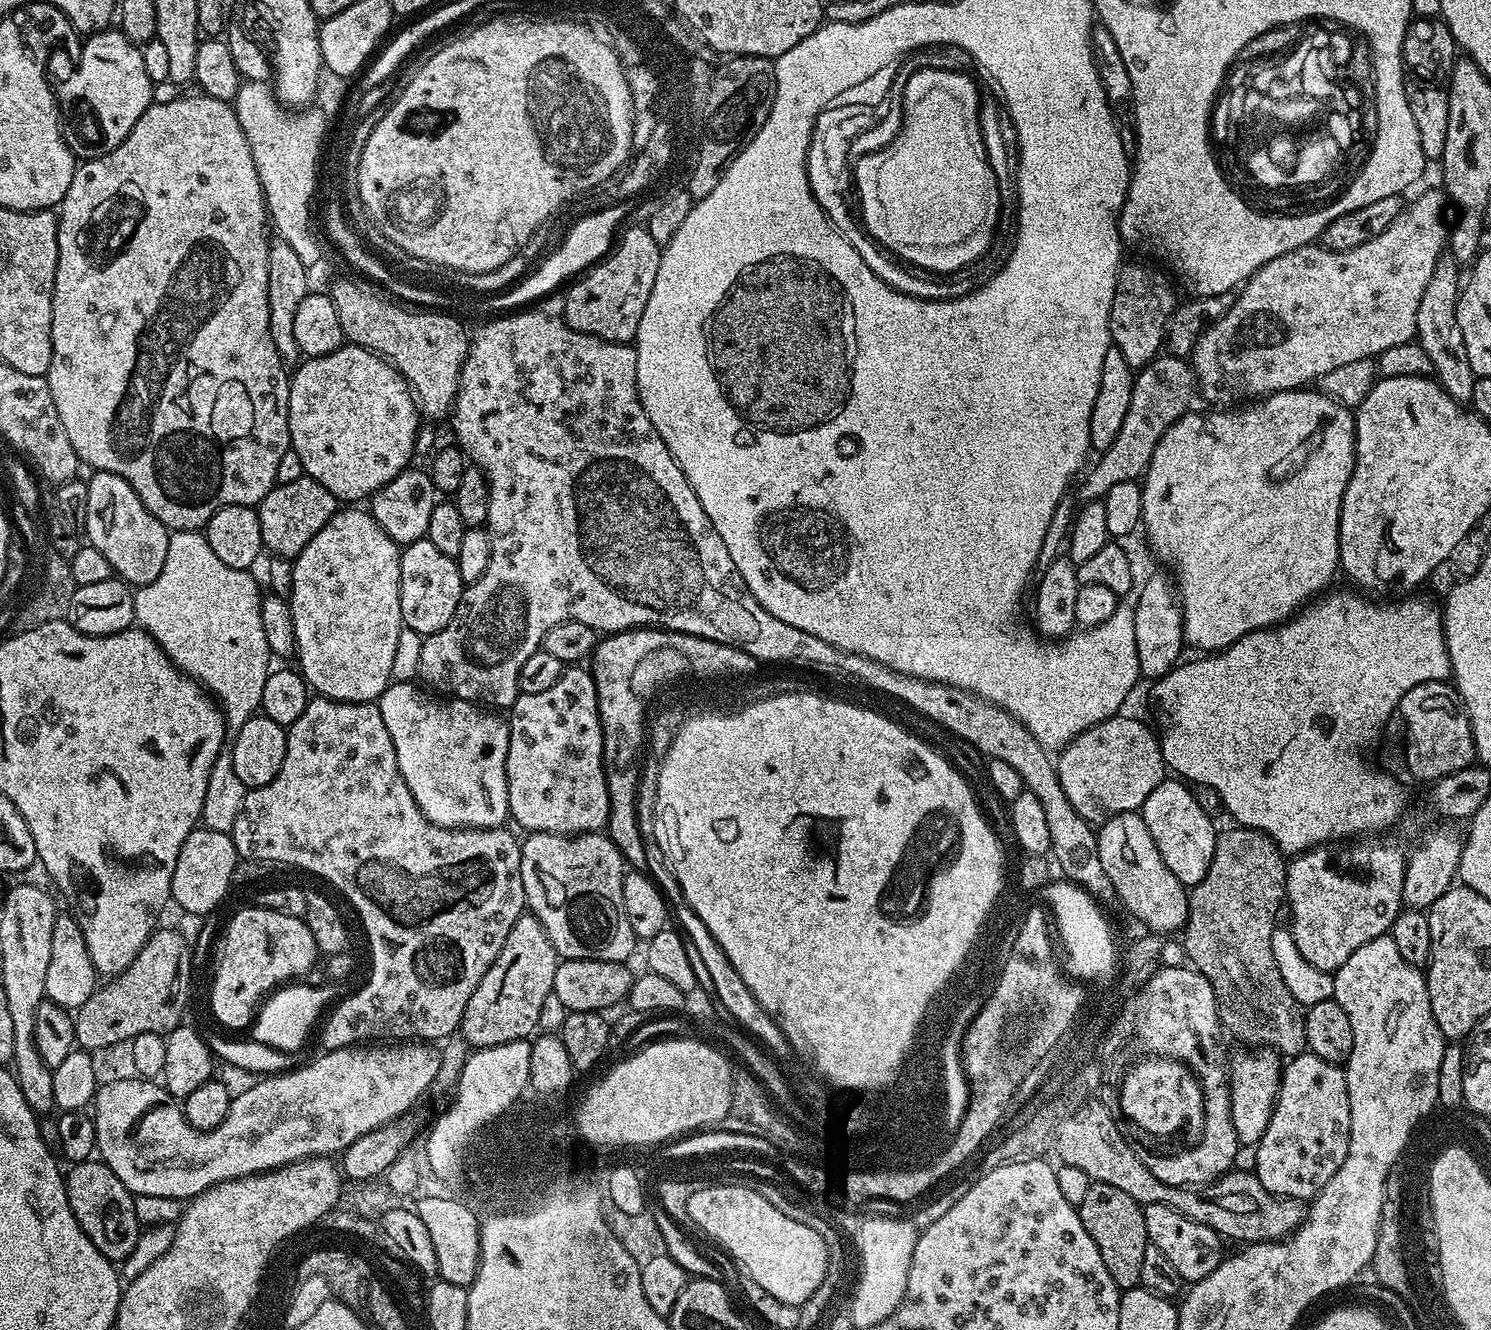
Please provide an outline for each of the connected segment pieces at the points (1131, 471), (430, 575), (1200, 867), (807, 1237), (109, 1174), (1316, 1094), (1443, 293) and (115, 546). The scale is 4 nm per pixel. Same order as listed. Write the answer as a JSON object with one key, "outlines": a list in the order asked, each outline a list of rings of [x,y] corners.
{"outlines":[[[[1160,354],[1156,356],[1155,359],[1149,361],[1148,364],[1141,367],[1139,371],[1135,373],[1132,382],[1132,393],[1130,394],[1130,410],[1126,410],[1126,419],[1122,421],[1122,430],[1118,430],[1118,438],[1114,438],[1114,442],[1112,443],[1112,445],[1108,449],[1106,449],[1105,452],[1099,453],[1098,459],[1100,459],[1100,461],[1098,461],[1097,464],[1094,465],[1092,469],[1090,469],[1091,467],[1087,469],[1087,472],[1089,471],[1088,477],[1086,477],[1087,476],[1086,472],[1086,475],[1083,477],[1083,480],[1085,479],[1084,485],[1082,485],[1080,488],[1080,494],[1078,493],[1079,499],[1084,502],[1090,500],[1098,500],[1101,499],[1106,493],[1108,493],[1108,491],[1111,490],[1112,487],[1114,487],[1114,485],[1117,484],[1118,482],[1126,482],[1127,480],[1139,481],[1141,477],[1143,477],[1144,472],[1150,466],[1150,458],[1154,458],[1154,446],[1156,445],[1156,443],[1158,443],[1162,438],[1162,436],[1166,434],[1166,430],[1168,429],[1169,426],[1171,426],[1171,424],[1173,424],[1174,422],[1178,422],[1178,418],[1182,418],[1185,412],[1189,411],[1191,404],[1188,403],[1190,403],[1192,400],[1192,392],[1194,396],[1195,388],[1196,388],[1196,378],[1192,371],[1192,365],[1191,363],[1189,363],[1187,359],[1174,356],[1171,354]]],[[[422,539],[407,545],[400,554],[400,605],[404,627],[420,636],[429,636],[446,626],[458,610],[466,585],[458,574],[455,559],[434,547],[434,542]]],[[[1165,778],[1146,798],[1142,815],[1146,822],[1146,830],[1150,830],[1150,838],[1154,838],[1154,846],[1158,846],[1158,854],[1162,854],[1162,862],[1170,866],[1170,874],[1178,878],[1185,886],[1202,882],[1206,878],[1206,870],[1210,870],[1218,828],[1215,828],[1213,817],[1202,810],[1197,793],[1187,783],[1176,778]]],[[[712,1185],[709,1189],[698,1190],[694,1194],[694,1203],[690,1206],[690,1218],[698,1221],[699,1231],[705,1233],[712,1240],[717,1240],[738,1263],[745,1269],[743,1270],[747,1275],[754,1278],[754,1282],[758,1282],[758,1286],[762,1286],[762,1290],[766,1290],[766,1294],[774,1294],[774,1298],[778,1298],[778,1302],[786,1302],[787,1304],[802,1305],[823,1282],[824,1276],[827,1274],[827,1243],[809,1226],[804,1226],[801,1222],[796,1222],[793,1218],[788,1218],[782,1214],[781,1211],[776,1210],[774,1206],[756,1193],[754,1190],[748,1188],[746,1185]]],[[[99,1158],[72,1164],[69,1169],[64,1185],[78,1226],[107,1260],[125,1261],[134,1246],[138,1245],[142,1233],[142,1225],[135,1213],[136,1197],[126,1186],[122,1186],[118,1174],[114,1174],[114,1170],[110,1170]]],[[[1307,1050],[1293,1056],[1283,1065],[1280,1074],[1280,1092],[1266,1134],[1255,1144],[1256,1171],[1254,1175],[1266,1190],[1275,1196],[1286,1196],[1290,1200],[1311,1201],[1313,1196],[1334,1178],[1338,1166],[1346,1158],[1350,1142],[1350,1094],[1346,1090],[1344,1068],[1318,1058]]],[[[1450,254],[1441,256],[1435,264],[1434,274],[1422,292],[1418,306],[1418,322],[1416,323],[1416,342],[1424,348],[1432,360],[1435,377],[1451,397],[1466,404],[1471,401],[1475,376],[1466,355],[1465,339],[1457,318],[1457,302],[1459,300],[1460,277],[1459,265]]],[[[93,471],[91,475],[92,477],[87,477],[86,480],[88,497],[86,498],[86,522],[83,527],[83,531],[88,532],[88,538],[86,534],[87,543],[96,548],[98,554],[105,556],[106,562],[110,562],[113,573],[125,584],[139,586],[154,582],[154,578],[158,578],[158,573],[166,562],[169,528],[162,522],[158,522],[158,518],[154,518],[154,514],[150,514],[150,510],[146,510],[142,498],[138,498],[138,494],[134,494],[130,482],[126,482],[118,474],[109,472]]]]}

